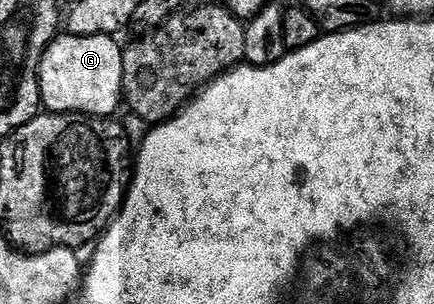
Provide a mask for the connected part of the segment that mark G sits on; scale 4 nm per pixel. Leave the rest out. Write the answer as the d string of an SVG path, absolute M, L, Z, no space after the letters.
M57 34L46 49L44 60L40 62L40 97L43 106L52 113L75 113L93 117L112 117L122 107L123 53L125 48L116 37L106 35Z

